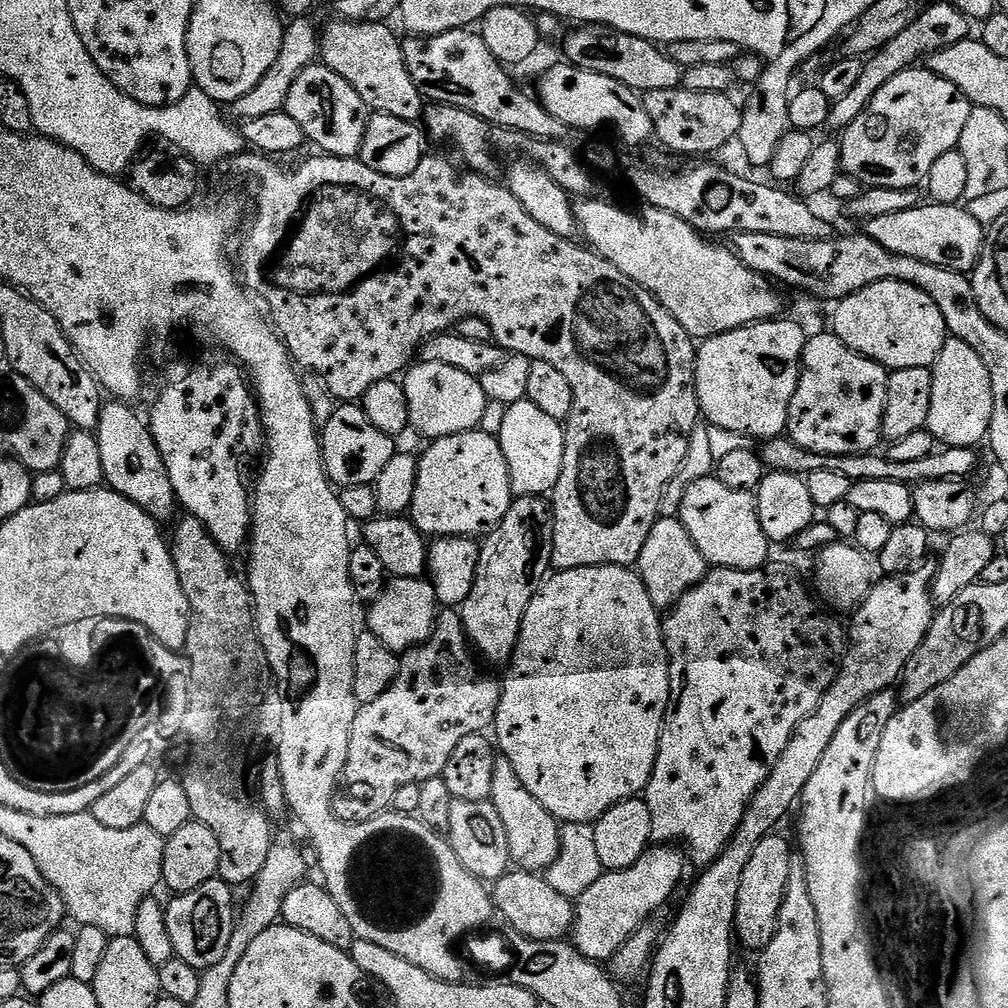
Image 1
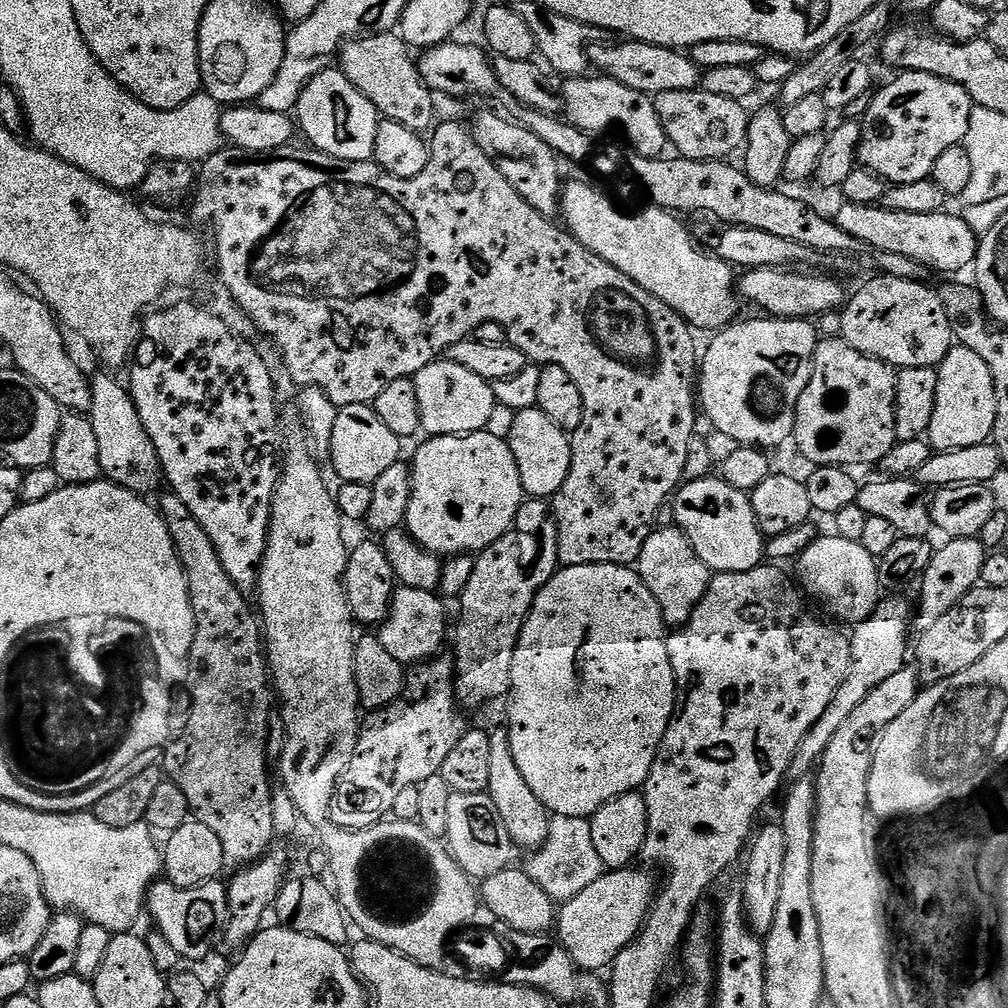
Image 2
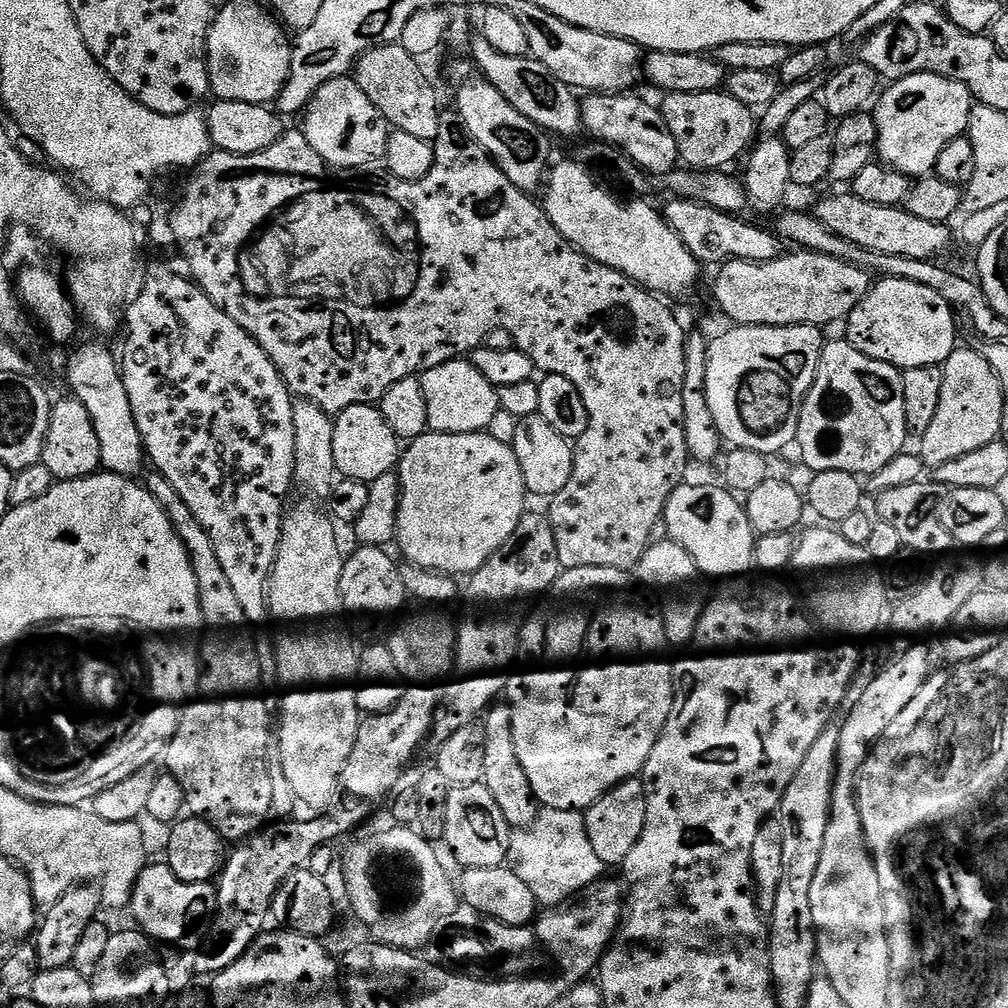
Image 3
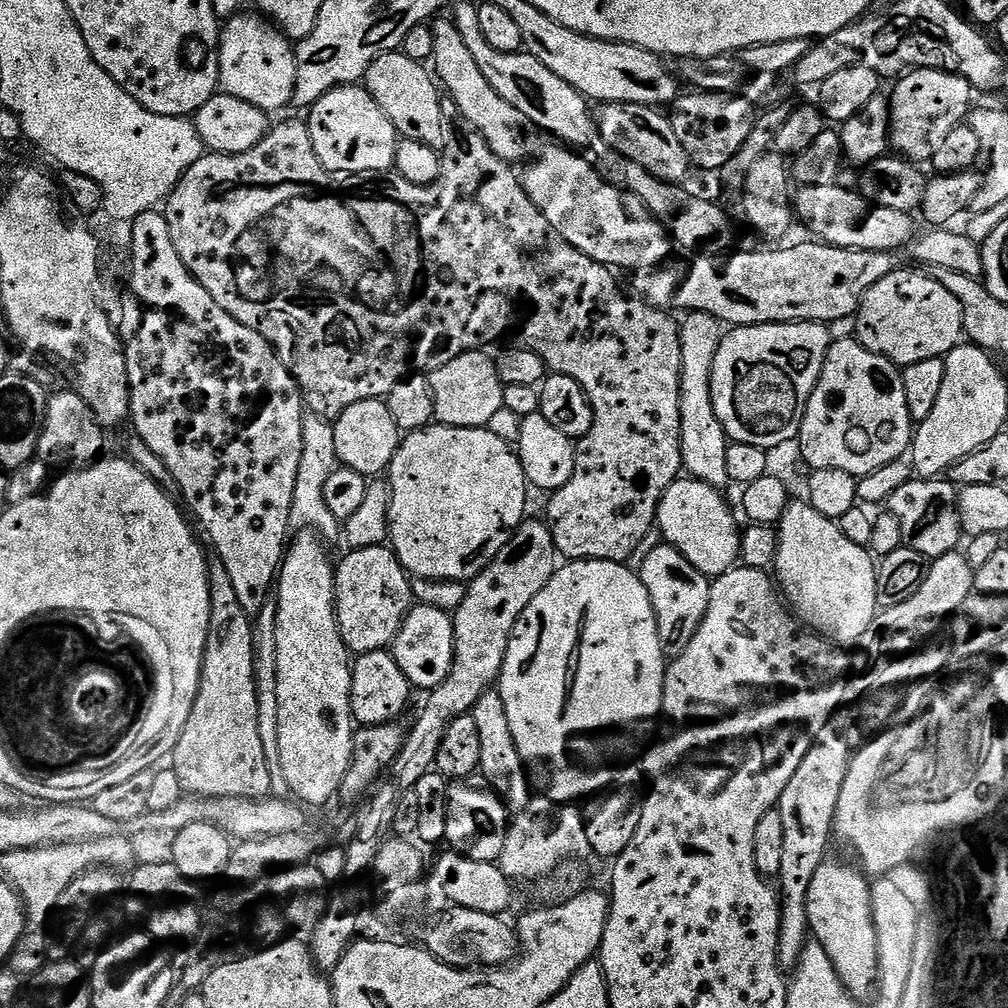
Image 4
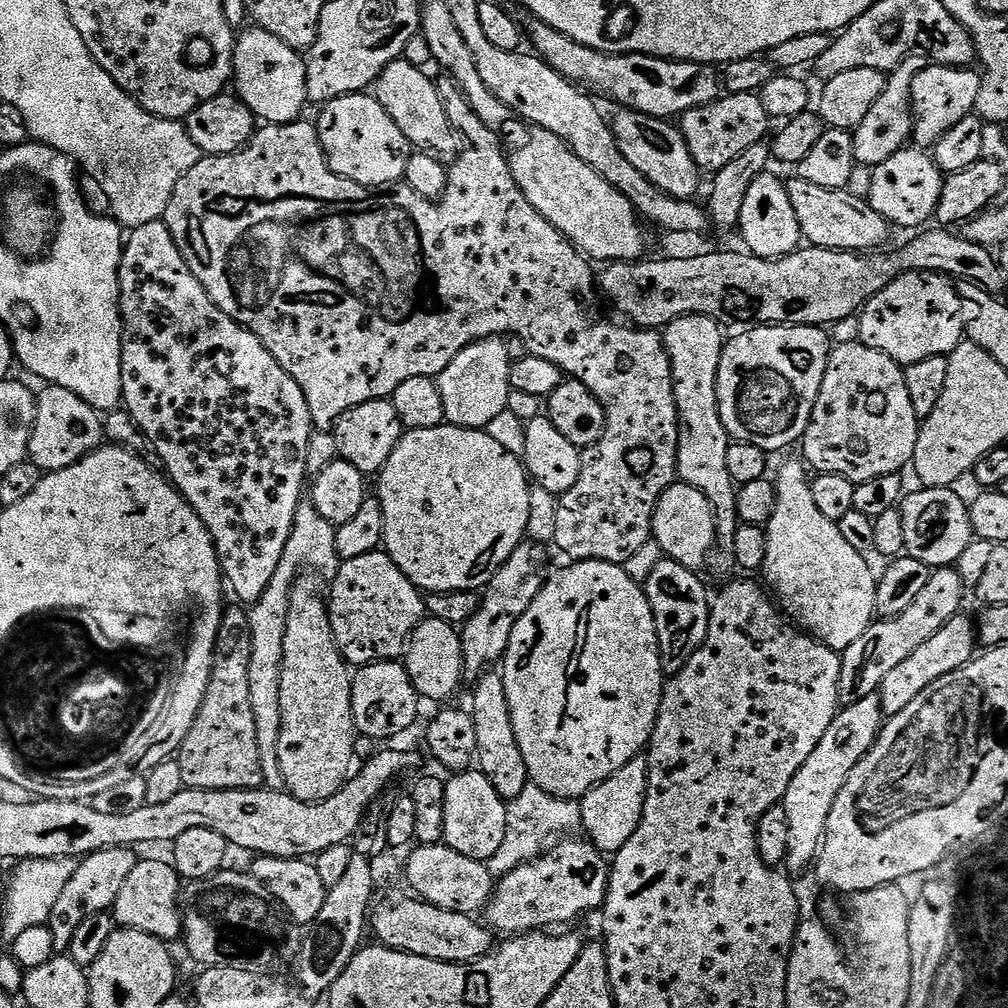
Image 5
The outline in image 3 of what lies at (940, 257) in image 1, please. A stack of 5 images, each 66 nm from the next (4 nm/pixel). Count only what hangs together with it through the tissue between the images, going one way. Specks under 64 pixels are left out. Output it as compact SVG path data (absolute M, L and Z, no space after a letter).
M851 194L826 197L817 208L814 208L814 215L834 234L838 234L842 238L850 238L850 242L858 242L858 246L862 246L866 250L874 250L882 254L898 254L906 258L936 260L951 246L952 234L954 238L953 229L951 232L947 223L926 222L926 218L914 218L914 214L910 214L903 207L887 208L886 206L878 206L870 202L862 202L862 198Z

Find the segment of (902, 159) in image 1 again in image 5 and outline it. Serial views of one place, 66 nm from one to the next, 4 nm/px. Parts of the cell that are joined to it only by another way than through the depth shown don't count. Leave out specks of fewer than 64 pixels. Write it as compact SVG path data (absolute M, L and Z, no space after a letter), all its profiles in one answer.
M929 66L922 69L912 83L912 140L921 149L931 149L932 145L962 118L973 115L980 89L979 71L968 68L945 68Z

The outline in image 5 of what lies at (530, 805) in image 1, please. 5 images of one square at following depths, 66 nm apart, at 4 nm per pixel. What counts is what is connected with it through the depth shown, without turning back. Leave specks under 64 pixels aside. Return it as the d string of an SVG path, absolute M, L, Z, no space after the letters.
M489 670L483 673L475 684L470 711L474 718L474 730L478 733L478 771L487 778L490 786L494 786L494 790L498 790L500 797L509 802L517 798L530 781L526 758L522 758L522 750L518 750L518 738L514 738L514 722L510 718L510 706L506 702L504 678L499 671Z

